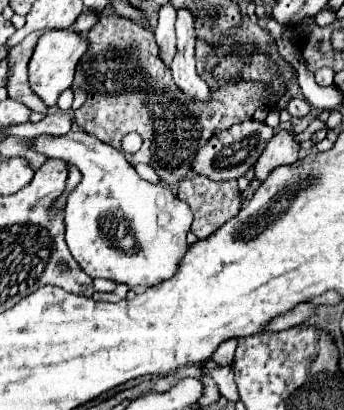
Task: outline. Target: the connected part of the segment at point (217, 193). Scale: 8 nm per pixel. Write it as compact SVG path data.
M189 174L187 178L183 178L179 182L179 194L177 194L183 202L187 202L195 214L191 230L197 238L207 238L209 234L213 234L217 228L221 228L227 220L231 220L239 210L241 210L241 202L239 202L239 188L237 188L237 180L223 180L223 182L215 182L211 178L203 178L201 174Z

